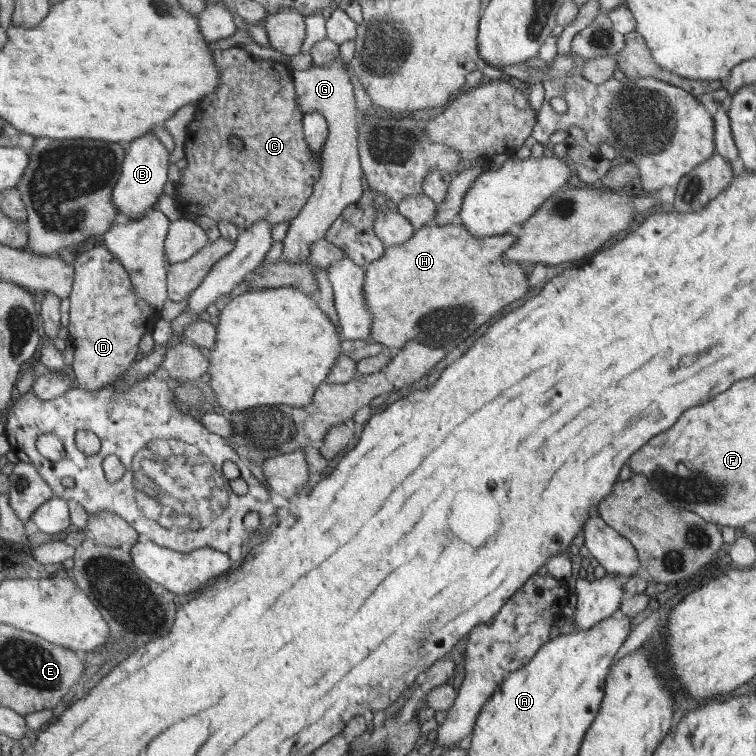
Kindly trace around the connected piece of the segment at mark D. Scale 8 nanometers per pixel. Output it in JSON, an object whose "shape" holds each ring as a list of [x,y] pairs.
{"shape":[[[105,246],[81,253],[72,265],[75,283],[68,296],[71,302],[68,330],[75,353],[71,375],[77,389],[94,391],[115,382],[130,368],[138,354],[138,342],[146,332],[150,306],[137,294],[130,270]]]}

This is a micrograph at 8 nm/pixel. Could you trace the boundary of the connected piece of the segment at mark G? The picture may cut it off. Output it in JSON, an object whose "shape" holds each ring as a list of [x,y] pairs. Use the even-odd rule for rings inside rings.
{"shape":[[[335,58],[326,65],[314,65],[307,70],[294,71],[294,82],[298,101],[300,101],[301,109],[307,113],[314,111],[323,114],[329,122],[329,136],[323,144],[321,150],[321,176],[313,186],[313,194],[302,207],[296,218],[289,221],[289,229],[282,243],[281,260],[294,263],[307,262],[306,258],[310,256],[310,249],[314,242],[321,241],[329,232],[330,225],[337,220],[338,217],[346,210],[346,207],[353,205],[360,200],[362,196],[362,168],[358,162],[358,145],[359,145],[359,122],[356,122],[356,104],[354,104],[354,86],[348,78],[348,72],[342,64],[342,60]]]}

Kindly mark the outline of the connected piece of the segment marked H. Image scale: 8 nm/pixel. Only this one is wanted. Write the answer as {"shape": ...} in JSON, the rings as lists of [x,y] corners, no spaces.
{"shape":[[[456,221],[448,225],[438,226],[436,224],[427,224],[426,226],[416,229],[413,237],[402,245],[388,246],[383,252],[383,255],[375,260],[372,264],[364,267],[365,270],[365,303],[368,310],[373,314],[372,326],[370,333],[370,341],[378,343],[382,348],[387,350],[398,350],[402,348],[408,341],[418,341],[427,344],[428,346],[442,346],[453,348],[462,344],[468,336],[472,336],[480,326],[484,326],[484,322],[488,322],[490,318],[494,318],[504,306],[508,306],[508,302],[516,302],[518,298],[524,298],[526,293],[530,291],[529,280],[526,275],[526,270],[522,268],[521,263],[511,263],[503,258],[503,254],[512,248],[512,245],[517,241],[516,232],[513,231],[504,233],[503,235],[493,237],[477,237],[470,234],[470,231],[462,224]]]}

